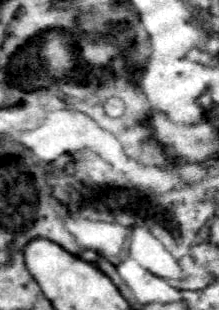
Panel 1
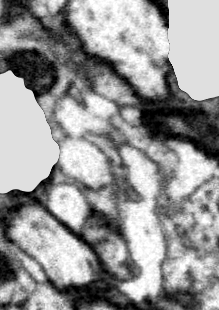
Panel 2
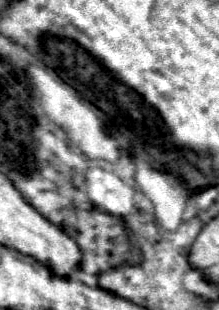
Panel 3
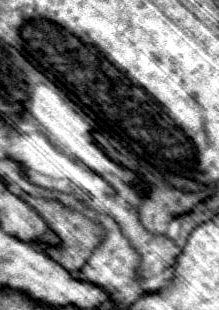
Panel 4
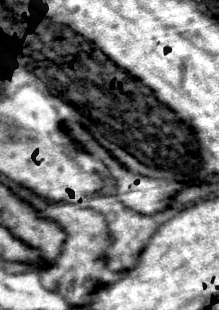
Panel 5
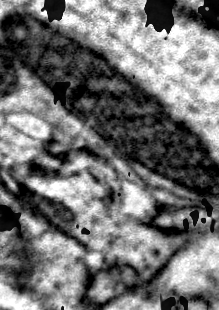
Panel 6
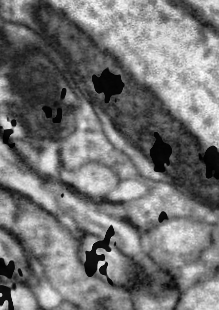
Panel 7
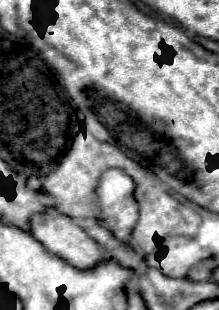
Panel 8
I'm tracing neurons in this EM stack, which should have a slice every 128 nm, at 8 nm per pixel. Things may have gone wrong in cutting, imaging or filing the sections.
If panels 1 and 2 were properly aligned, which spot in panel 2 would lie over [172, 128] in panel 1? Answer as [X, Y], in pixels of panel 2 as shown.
[183, 125]

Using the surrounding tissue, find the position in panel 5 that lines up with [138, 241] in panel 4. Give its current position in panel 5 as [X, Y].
[132, 225]

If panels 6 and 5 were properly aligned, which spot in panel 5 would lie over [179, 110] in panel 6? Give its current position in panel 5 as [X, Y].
[164, 95]

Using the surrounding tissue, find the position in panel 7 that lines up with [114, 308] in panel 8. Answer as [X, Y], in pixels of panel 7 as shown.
[109, 298]

